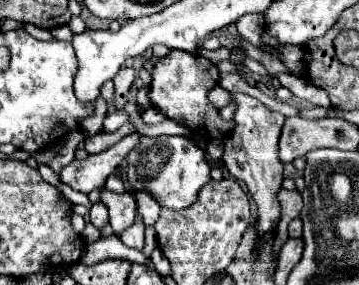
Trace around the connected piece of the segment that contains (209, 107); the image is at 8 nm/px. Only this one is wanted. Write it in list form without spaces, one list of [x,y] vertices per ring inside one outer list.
[[[171,50],[163,60],[155,64],[151,80],[151,102],[165,116],[189,126],[205,140],[225,138],[235,124],[221,120],[219,110],[207,98],[207,92],[217,84],[217,80],[219,80],[217,66],[207,58],[199,54],[187,54],[183,50]]]

